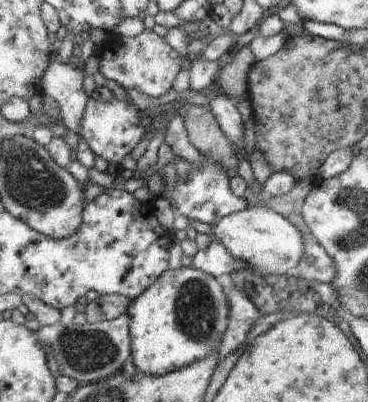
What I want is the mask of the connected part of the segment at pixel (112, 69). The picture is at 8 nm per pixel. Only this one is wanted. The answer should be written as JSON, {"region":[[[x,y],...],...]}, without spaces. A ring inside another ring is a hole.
{"region":[[[145,28],[139,35],[121,37],[118,49],[100,50],[101,61],[98,71],[125,89],[136,89],[151,97],[162,97],[169,92],[177,73],[181,71],[181,55],[171,48],[164,37],[159,36],[151,28]]]}

